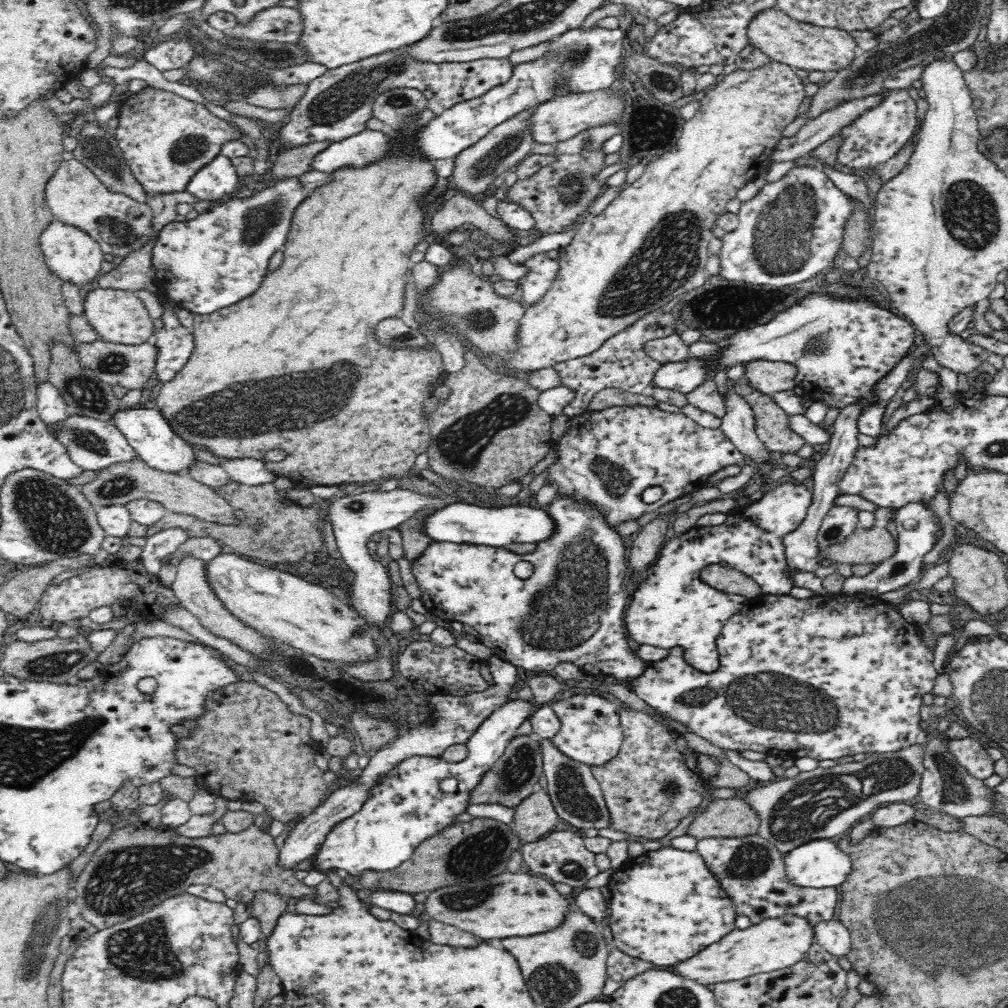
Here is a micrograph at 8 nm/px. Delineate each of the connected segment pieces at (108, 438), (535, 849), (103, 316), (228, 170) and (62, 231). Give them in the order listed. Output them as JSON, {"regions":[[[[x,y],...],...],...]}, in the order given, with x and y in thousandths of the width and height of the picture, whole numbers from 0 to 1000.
{"regions":[[[[69,412],[64,417],[56,434],[66,442],[70,455],[83,466],[98,467],[116,458],[125,458],[137,453],[137,449],[129,442],[127,436],[111,419],[94,415]]],[[[548,825],[542,830],[532,833],[532,835],[514,834],[518,847],[518,853],[525,859],[529,867],[538,867],[549,876],[560,875],[564,877],[571,884],[573,879],[579,879],[583,873],[595,867],[591,853],[590,845],[581,841],[578,829],[570,825]]],[[[96,285],[83,297],[85,315],[99,332],[99,337],[125,342],[139,342],[151,338],[154,329],[152,316],[133,289]]],[[[216,153],[189,177],[186,189],[200,199],[216,199],[232,190],[236,185],[236,174],[229,157]]],[[[54,219],[40,234],[40,243],[45,263],[50,271],[60,276],[63,283],[73,283],[79,286],[83,282],[89,282],[99,272],[102,259],[101,248],[97,240],[81,228],[72,227],[72,224]]]]}

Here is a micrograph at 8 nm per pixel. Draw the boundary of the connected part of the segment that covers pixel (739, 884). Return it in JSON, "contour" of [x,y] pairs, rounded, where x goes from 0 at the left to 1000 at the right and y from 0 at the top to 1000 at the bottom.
{"contour":[[[752,827],[742,829],[696,831],[691,835],[689,844],[697,849],[701,859],[707,864],[713,875],[721,883],[722,889],[729,896],[731,909],[741,909],[745,917],[756,915],[760,911],[772,911],[778,908],[794,908],[796,911],[805,912],[811,918],[813,915],[823,914],[829,907],[831,899],[831,883],[828,880],[816,882],[796,882],[782,875],[779,866],[778,848],[766,835]]]}

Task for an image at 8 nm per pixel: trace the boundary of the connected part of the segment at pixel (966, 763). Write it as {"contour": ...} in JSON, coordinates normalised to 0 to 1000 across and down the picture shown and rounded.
{"contour":[[[964,732],[952,734],[939,733],[938,744],[944,748],[946,755],[958,763],[960,768],[972,774],[978,774],[986,768],[986,754],[980,750],[980,746]]]}

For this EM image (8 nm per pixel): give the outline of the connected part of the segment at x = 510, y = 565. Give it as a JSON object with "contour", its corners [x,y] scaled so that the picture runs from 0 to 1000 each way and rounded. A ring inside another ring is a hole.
{"contour":[[[554,489],[554,494],[540,506],[548,513],[548,519],[550,519],[548,530],[544,534],[538,534],[536,538],[530,539],[530,546],[522,550],[510,550],[502,546],[501,543],[427,537],[421,548],[415,554],[407,557],[407,566],[413,574],[413,579],[417,582],[415,601],[425,611],[435,611],[435,613],[445,617],[452,615],[452,617],[459,617],[462,621],[470,623],[474,627],[474,635],[480,641],[486,643],[488,651],[497,653],[510,661],[518,661],[518,663],[526,665],[528,670],[541,668],[544,665],[551,664],[557,657],[563,657],[573,661],[577,667],[583,670],[599,671],[601,673],[610,672],[619,676],[627,676],[627,673],[635,671],[641,665],[644,657],[635,653],[632,646],[627,643],[627,639],[626,641],[623,639],[627,636],[625,629],[622,628],[619,609],[619,605],[621,605],[619,603],[621,603],[621,597],[623,597],[623,589],[621,589],[621,583],[619,583],[623,561],[621,561],[621,550],[619,549],[621,548],[621,542],[619,542],[617,530],[614,530],[609,520],[602,518],[602,511],[598,510],[598,506],[590,502],[589,498],[583,498],[579,494],[570,494],[569,490]],[[518,556],[526,558],[530,563],[528,571],[524,575],[510,570],[510,562]]]}

